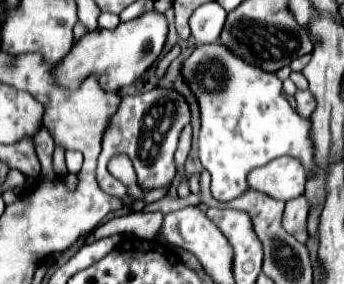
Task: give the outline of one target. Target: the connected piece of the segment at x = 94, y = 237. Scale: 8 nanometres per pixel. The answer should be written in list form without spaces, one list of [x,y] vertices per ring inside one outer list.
[[[140,211],[140,213],[128,213],[128,215],[122,215],[122,217],[114,217],[110,221],[106,221],[104,225],[100,225],[98,229],[94,229],[87,236],[85,244],[104,239],[104,237],[112,237],[112,235],[124,235],[124,233],[130,233],[138,239],[152,241],[154,235],[160,229],[162,217],[164,215],[160,211],[156,211],[156,213]]]

